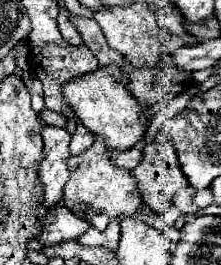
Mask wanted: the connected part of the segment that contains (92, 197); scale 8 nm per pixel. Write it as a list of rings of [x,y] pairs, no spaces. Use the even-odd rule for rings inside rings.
[[[100,138],[80,156],[68,158],[70,180],[64,186],[64,206],[78,218],[88,220],[94,228],[106,230],[110,220],[118,216],[132,216],[142,206],[142,196],[136,190],[136,180],[124,168],[112,164],[108,148]]]

